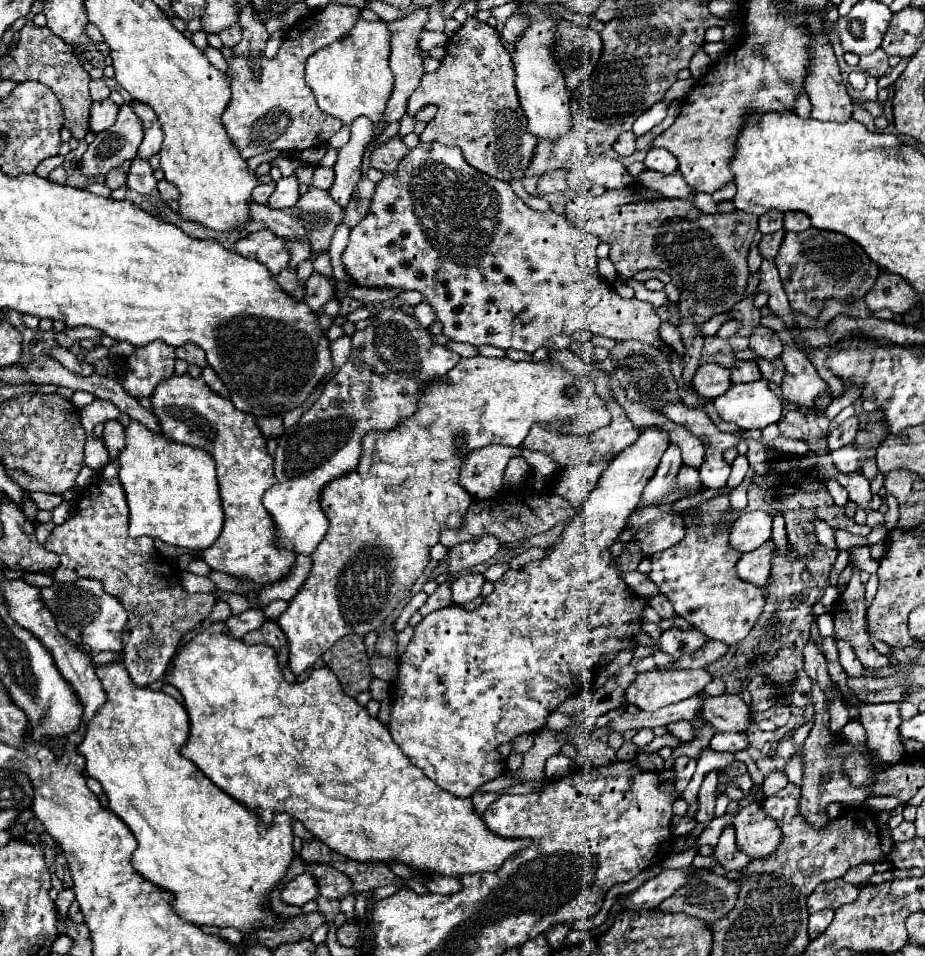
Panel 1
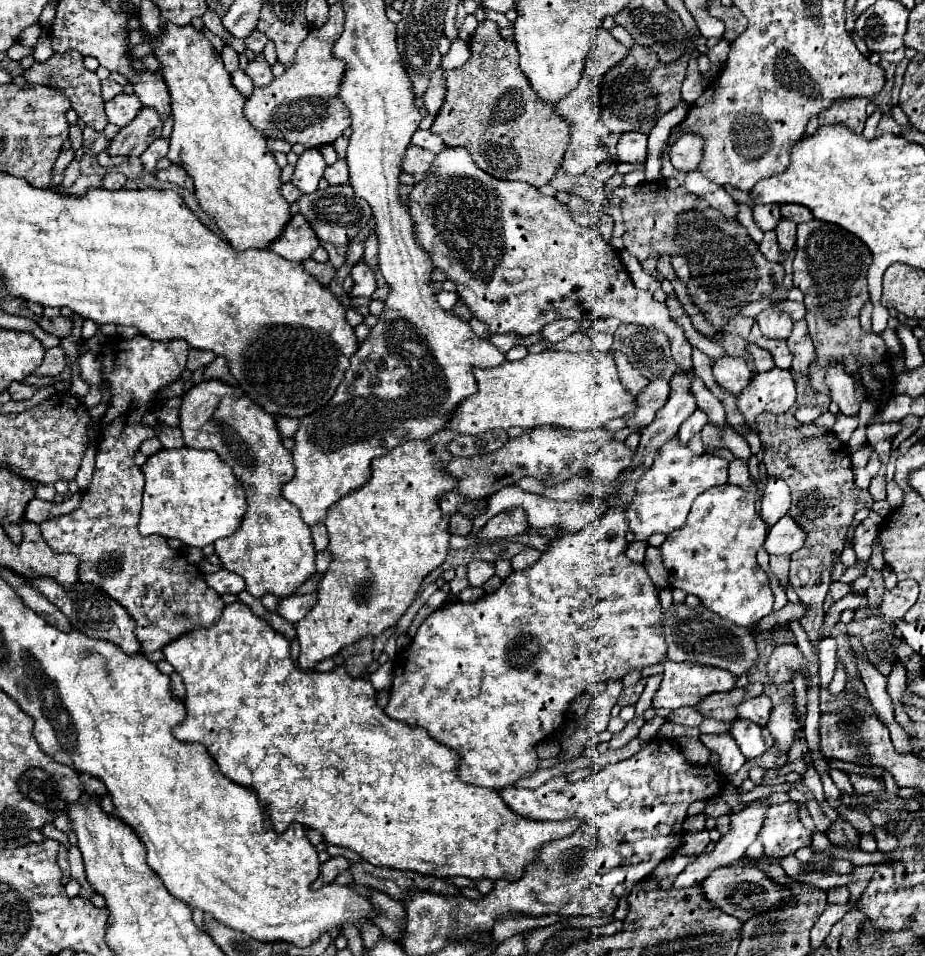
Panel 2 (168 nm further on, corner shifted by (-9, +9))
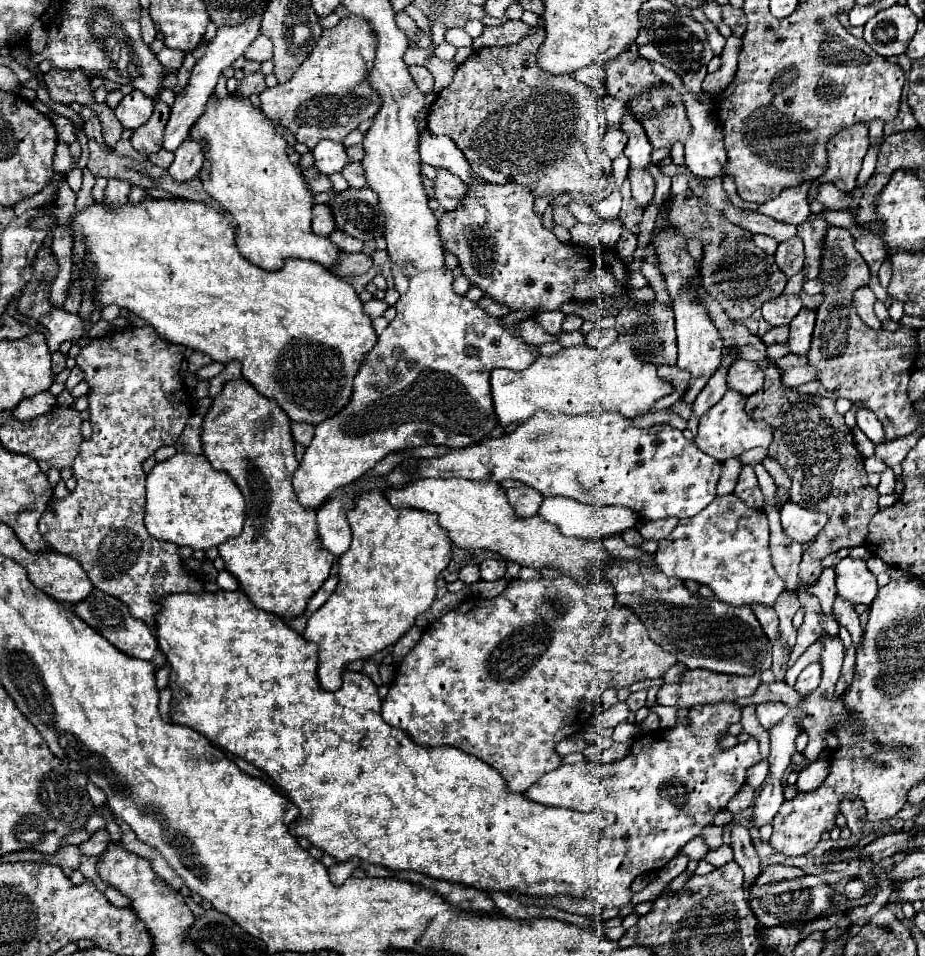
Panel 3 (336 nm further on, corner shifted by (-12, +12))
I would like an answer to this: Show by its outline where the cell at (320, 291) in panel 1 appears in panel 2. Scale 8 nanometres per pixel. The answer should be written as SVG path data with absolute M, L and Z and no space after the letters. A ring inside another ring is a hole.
M322 243L322 247L328 251L328 255L330 255L330 263L332 263L334 267L342 267L342 265L344 265L348 245L332 245L332 243Z

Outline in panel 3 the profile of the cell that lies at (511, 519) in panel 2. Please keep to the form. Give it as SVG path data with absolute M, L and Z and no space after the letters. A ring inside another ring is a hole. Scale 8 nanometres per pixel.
M525 486L525 488L507 490L507 500L513 506L517 518L531 518L537 514L543 496L537 494L537 490Z

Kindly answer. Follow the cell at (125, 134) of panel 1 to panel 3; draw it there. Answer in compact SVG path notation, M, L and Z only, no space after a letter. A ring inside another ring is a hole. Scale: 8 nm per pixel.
M157 100L155 104L155 110L149 118L149 122L145 122L145 126L139 126L137 130L133 130L133 136L131 136L131 146L143 154L143 156L149 156L153 152L159 152L161 150L161 140L163 140L163 128L169 120L169 112L171 108ZM157 144L157 148L155 148Z

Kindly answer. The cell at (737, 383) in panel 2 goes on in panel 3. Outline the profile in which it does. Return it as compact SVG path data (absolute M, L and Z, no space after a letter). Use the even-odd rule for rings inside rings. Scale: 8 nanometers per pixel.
M735 360L727 372L727 386L743 396L751 396L763 386L763 370L751 360Z

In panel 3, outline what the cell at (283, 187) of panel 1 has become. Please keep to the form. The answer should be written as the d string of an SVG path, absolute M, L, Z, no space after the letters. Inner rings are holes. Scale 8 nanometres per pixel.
M321 140L311 150L311 154L315 158L315 168L319 170L319 174L327 174L327 176L333 172L341 172L341 168L349 162L345 154L345 146L331 140Z

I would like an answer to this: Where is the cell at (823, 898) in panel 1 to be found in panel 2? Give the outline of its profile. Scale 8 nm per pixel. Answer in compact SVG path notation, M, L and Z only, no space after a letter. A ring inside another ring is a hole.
M836 887L836 889L830 889L830 891L828 891L828 903L830 903L830 905L834 905L834 903L844 905L844 903L848 903L848 901L850 901L850 891L848 891L848 887Z

